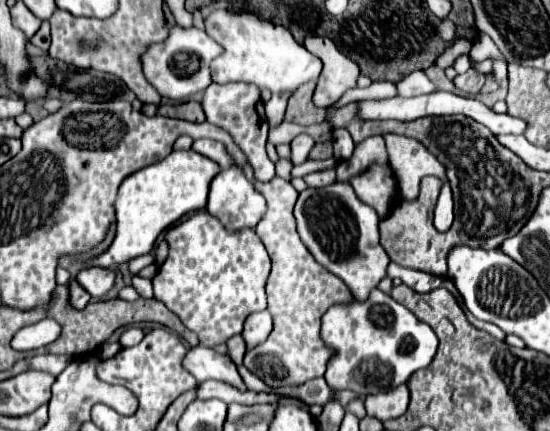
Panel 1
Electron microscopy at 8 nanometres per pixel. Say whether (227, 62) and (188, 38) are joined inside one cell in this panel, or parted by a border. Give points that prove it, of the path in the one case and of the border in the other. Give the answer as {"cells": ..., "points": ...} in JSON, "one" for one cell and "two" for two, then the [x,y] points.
{"cells":"two","points":[[205,30],[208,35],[214,38],[214,41],[217,41],[217,44],[224,48],[222,55],[216,57],[215,60],[211,60],[213,82]]}

